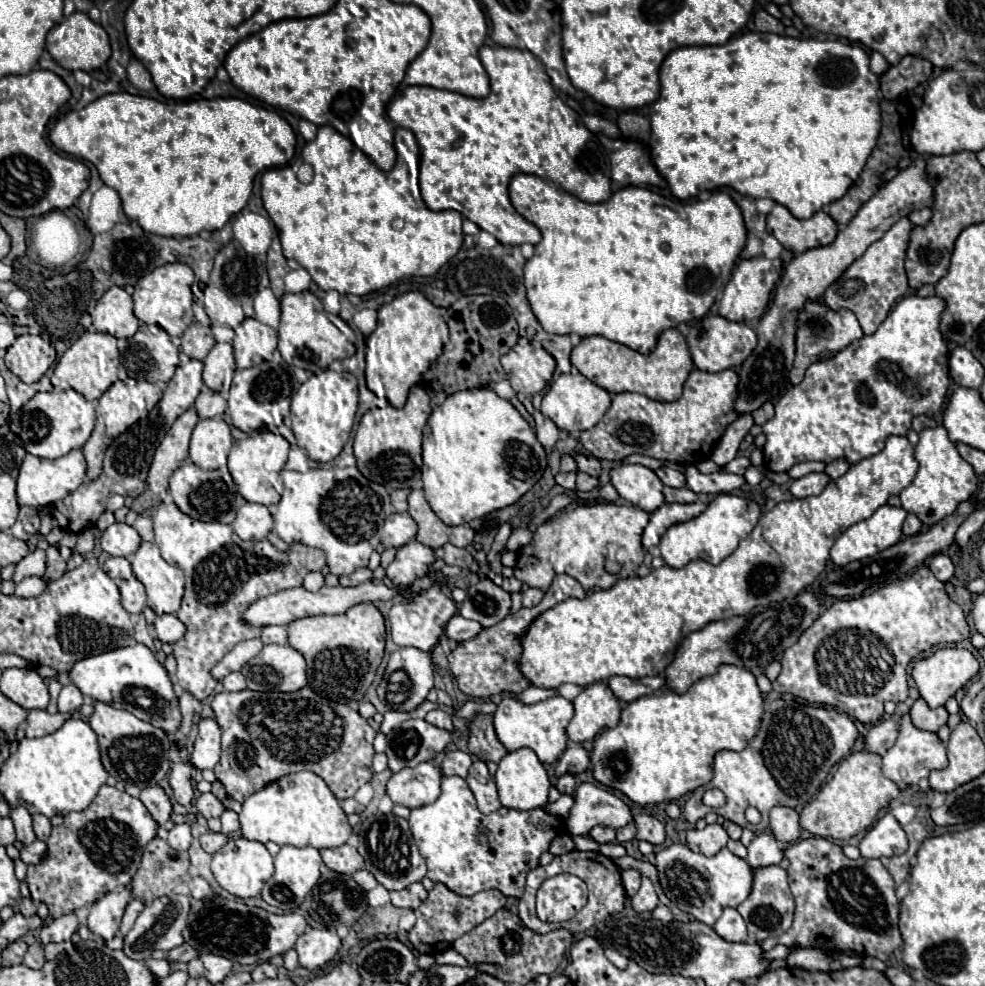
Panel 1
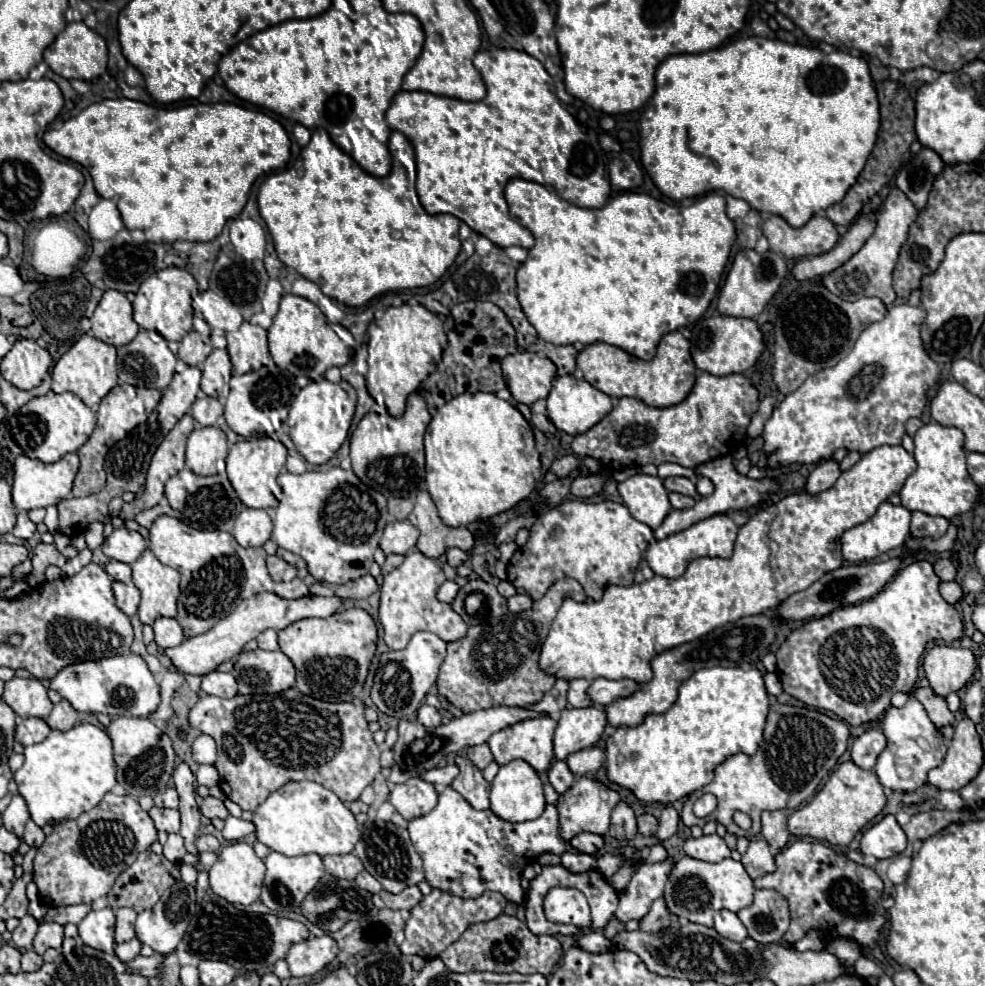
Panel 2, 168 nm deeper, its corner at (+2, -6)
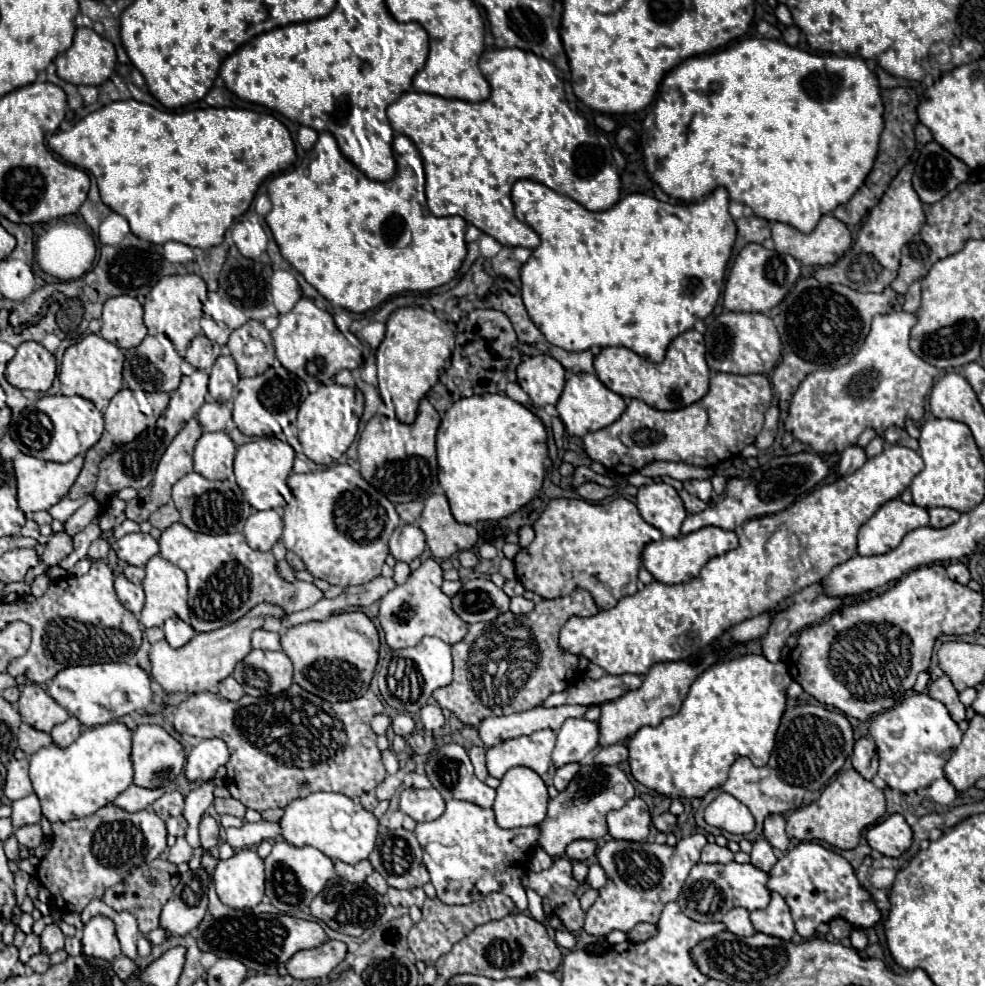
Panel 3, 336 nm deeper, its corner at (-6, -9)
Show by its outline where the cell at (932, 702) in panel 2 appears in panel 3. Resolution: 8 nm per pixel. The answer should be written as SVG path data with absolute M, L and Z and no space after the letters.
M941 676L941 678L933 680L933 682L929 682L927 694L929 694L931 698L943 702L943 704L947 706L947 710L949 710L949 714L951 714L951 718L953 718L955 722L965 720L965 706L961 704L959 692L953 688L953 684L949 682L947 676Z

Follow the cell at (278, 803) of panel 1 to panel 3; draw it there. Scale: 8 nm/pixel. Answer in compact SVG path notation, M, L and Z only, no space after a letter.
M315 792L303 800L293 800L285 808L279 824L287 842L295 846L315 846L331 860L341 860L345 864L357 864L365 860L373 852L379 830L379 820L373 812L365 810L361 802L335 792Z

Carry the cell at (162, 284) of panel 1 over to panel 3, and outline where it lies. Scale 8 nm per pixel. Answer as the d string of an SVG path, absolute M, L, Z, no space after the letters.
M183 274L183 276L165 276L161 278L151 292L147 294L145 300L145 326L147 326L147 335L165 335L171 342L179 356L186 354L189 342L197 336L203 334L199 320L203 315L203 304L199 300L199 292L208 292L204 280L196 274Z

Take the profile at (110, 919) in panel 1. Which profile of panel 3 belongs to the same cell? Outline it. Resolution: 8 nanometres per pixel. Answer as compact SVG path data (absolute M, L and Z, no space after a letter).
M95 916L85 924L81 944L83 944L83 952L93 958L111 962L113 958L121 956L121 948L115 936L115 926L105 916Z

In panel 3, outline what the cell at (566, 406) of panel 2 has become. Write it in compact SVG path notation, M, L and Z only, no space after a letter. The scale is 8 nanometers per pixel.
M573 374L573 376L569 376L565 390L557 402L559 418L563 420L563 424L571 436L585 436L587 432L601 430L601 428L613 424L623 414L623 410L625 410L625 400L619 394L615 394L613 390L609 390L597 378L597 374Z

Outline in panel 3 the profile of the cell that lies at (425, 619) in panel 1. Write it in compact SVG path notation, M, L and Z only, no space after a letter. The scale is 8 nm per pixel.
M423 560L421 566L411 572L409 580L401 586L395 586L379 602L379 624L385 632L385 642L391 650L401 650L415 646L423 636L437 636L447 644L457 644L469 630L467 622L461 622L453 614L451 598L441 592L443 570L435 560Z

